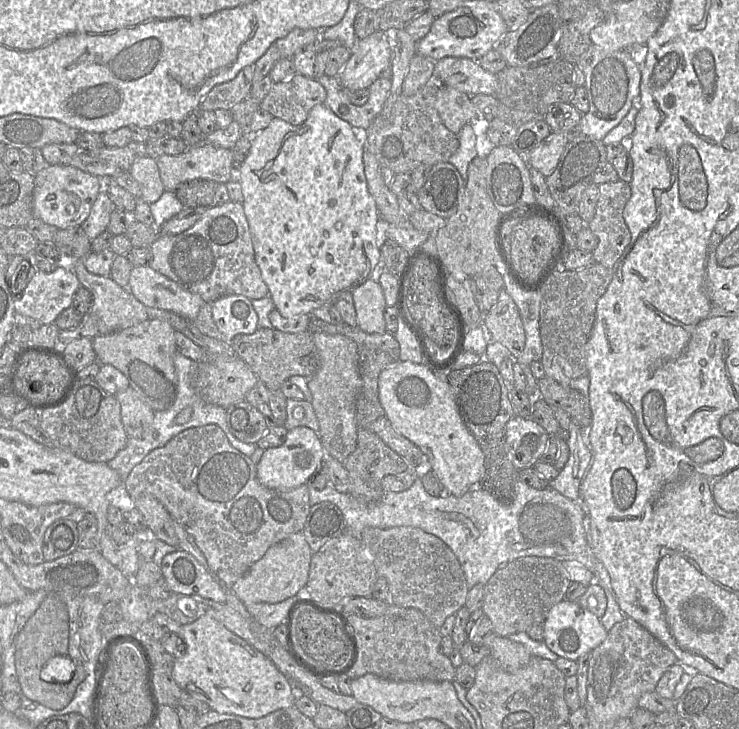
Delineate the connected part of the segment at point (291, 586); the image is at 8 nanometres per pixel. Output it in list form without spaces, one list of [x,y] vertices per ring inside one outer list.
[[[302,531],[296,532],[271,546],[265,555],[253,563],[232,585],[231,590],[244,604],[278,603],[298,593],[302,593],[299,596],[304,595],[312,554]]]

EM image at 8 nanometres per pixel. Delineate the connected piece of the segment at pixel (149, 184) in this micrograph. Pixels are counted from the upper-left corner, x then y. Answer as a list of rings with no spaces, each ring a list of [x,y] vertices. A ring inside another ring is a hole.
[[[140,157],[128,171],[140,184],[141,198],[148,204],[157,201],[165,191],[155,158]]]

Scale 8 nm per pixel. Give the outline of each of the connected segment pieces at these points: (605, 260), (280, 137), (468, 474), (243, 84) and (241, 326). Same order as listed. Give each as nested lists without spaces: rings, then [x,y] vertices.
[[[622,180],[598,186],[599,199],[595,215],[586,226],[598,239],[592,251],[595,263],[614,268],[631,240],[623,217],[624,207],[631,196],[631,187]]]
[[[324,103],[315,105],[306,120],[300,125],[292,125],[282,119],[273,117],[271,123],[261,132],[251,136],[251,148],[241,165],[241,189],[243,193],[243,210],[252,236],[255,261],[261,271],[262,279],[269,289],[275,308],[285,318],[301,314],[310,315],[313,310],[325,305],[335,305],[337,299],[345,292],[350,292],[367,279],[374,268],[381,264],[381,246],[385,239],[382,235],[382,220],[375,200],[368,190],[364,173],[363,152],[364,139],[347,121],[339,118]]]
[[[396,361],[381,371],[378,378],[378,395],[384,416],[390,421],[393,429],[424,453],[428,468],[450,495],[462,496],[472,485],[479,484],[485,473],[485,455],[459,414],[452,389],[447,382],[447,372],[436,374],[424,362],[416,364],[410,361]]]
[[[254,64],[244,67],[234,79],[213,87],[200,102],[198,111],[231,110],[236,104],[250,97],[253,76]]]
[[[243,295],[223,296],[211,305],[213,320],[224,342],[231,344],[236,335],[252,334],[259,328],[252,302]]]

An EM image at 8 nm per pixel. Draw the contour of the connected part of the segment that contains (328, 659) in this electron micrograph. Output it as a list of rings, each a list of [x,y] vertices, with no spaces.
[[[301,605],[293,615],[291,639],[296,652],[317,668],[342,669],[348,665],[352,656],[352,646],[339,618],[307,605]]]

